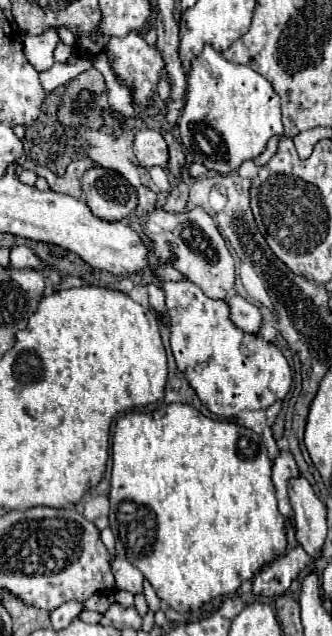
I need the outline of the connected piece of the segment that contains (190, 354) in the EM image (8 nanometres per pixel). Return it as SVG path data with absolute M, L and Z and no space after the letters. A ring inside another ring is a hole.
M165 281L163 291L171 317L171 351L175 355L177 367L187 375L191 387L211 413L219 417L235 417L243 409L261 409L275 403L275 399L285 399L291 387L291 369L275 345L265 343L257 335L239 331L229 319L227 303L221 299L209 299L195 283Z

